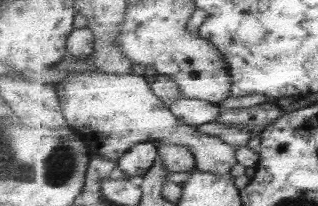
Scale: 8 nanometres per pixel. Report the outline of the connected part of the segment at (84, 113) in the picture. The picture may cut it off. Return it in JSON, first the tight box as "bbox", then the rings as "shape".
{"bbox":[55,72,236,174],"shape":[[[81,72],[69,74],[66,80],[55,84],[64,116],[69,126],[82,135],[90,134],[97,141],[97,155],[107,156],[116,162],[132,146],[160,141],[166,144],[186,146],[195,156],[195,168],[210,174],[226,174],[236,166],[236,148],[214,137],[200,132],[197,126],[182,122],[170,107],[154,94],[144,75],[106,74],[105,72]]]}

